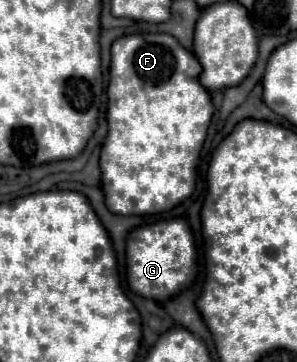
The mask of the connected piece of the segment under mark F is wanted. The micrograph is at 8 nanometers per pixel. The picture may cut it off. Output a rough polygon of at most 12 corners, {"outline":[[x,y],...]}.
{"outline":[[164,33],[112,43],[106,207],[170,211],[194,191],[214,113]]}

